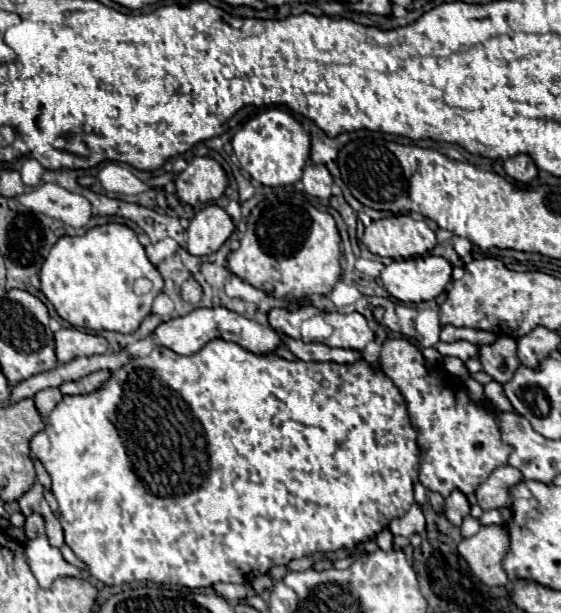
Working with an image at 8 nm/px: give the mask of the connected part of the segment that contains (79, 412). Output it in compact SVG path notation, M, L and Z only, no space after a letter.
M212 339L210 343L206 343L206 347L202 347L198 353L194 355L178 355L174 351L170 351L168 347L158 347L154 349L148 357L144 359L132 359L132 363L128 365L128 373L126 379L122 381L116 373L110 375L110 379L96 391L86 393L86 395L66 395L56 409L50 413L50 417L46 419L46 425L42 431L38 431L32 441L30 441L30 451L34 453L34 457L38 457L42 461L42 465L46 467L50 479L52 479L52 493L56 495L58 501L58 519L62 523L64 529L64 537L66 537L66 545L76 553L76 557L80 561L86 563L88 573L94 575L96 579L100 579L106 585L122 585L122 583L130 583L130 581L154 581L154 583L162 583L162 585L180 585L180 587L190 587L190 589L200 589L200 587L212 587L214 583L250 583L252 579L256 579L258 575L266 575L274 565L288 565L292 559L300 559L304 555L310 555L314 551L338 551L342 547L356 547L358 543L364 543L372 537L376 537L384 527L388 527L388 523L394 517L402 517L410 505L414 503L414 491L412 485L418 479L418 445L416 445L416 435L414 429L410 427L410 417L404 405L404 399L400 395L400 391L394 387L394 383L390 383L390 379L382 373L382 371L370 371L370 367L366 367L366 363L354 363L354 365L338 365L338 363L306 363L306 361L286 361L278 355L254 355L246 349L242 349L236 343L224 341L224 339Z

